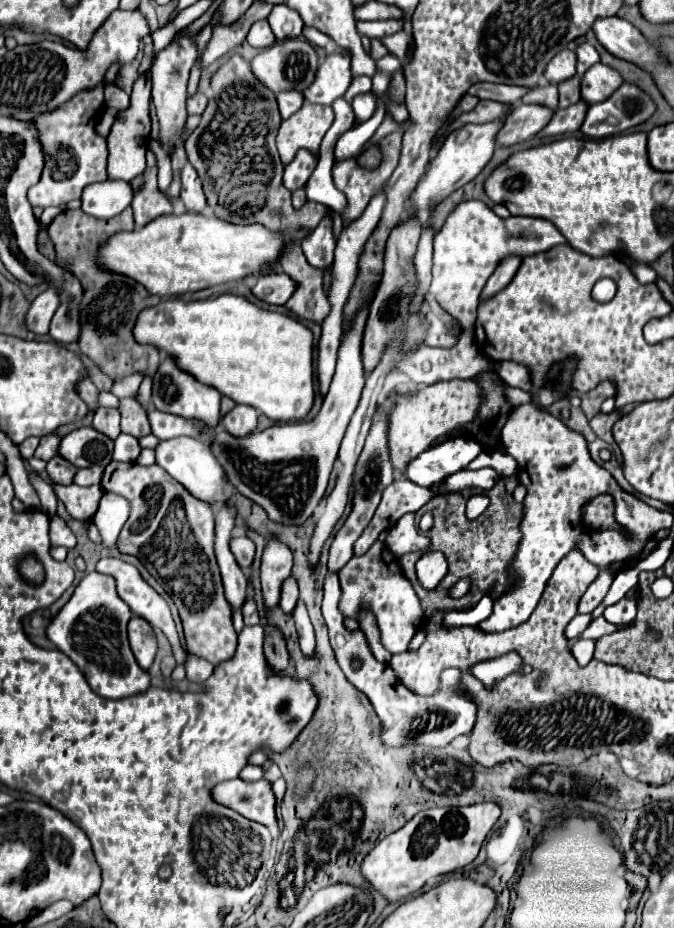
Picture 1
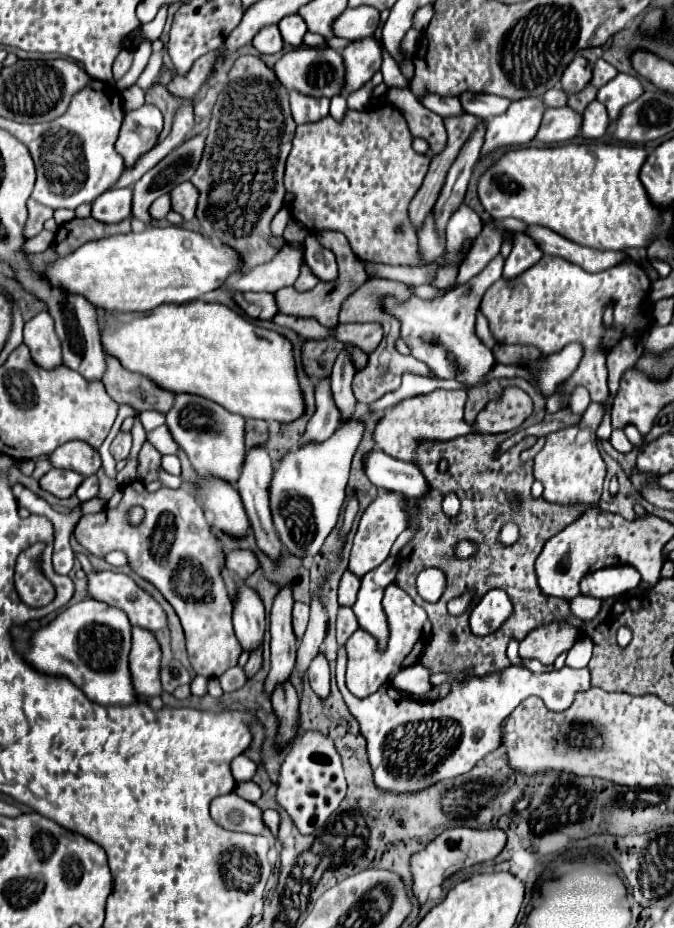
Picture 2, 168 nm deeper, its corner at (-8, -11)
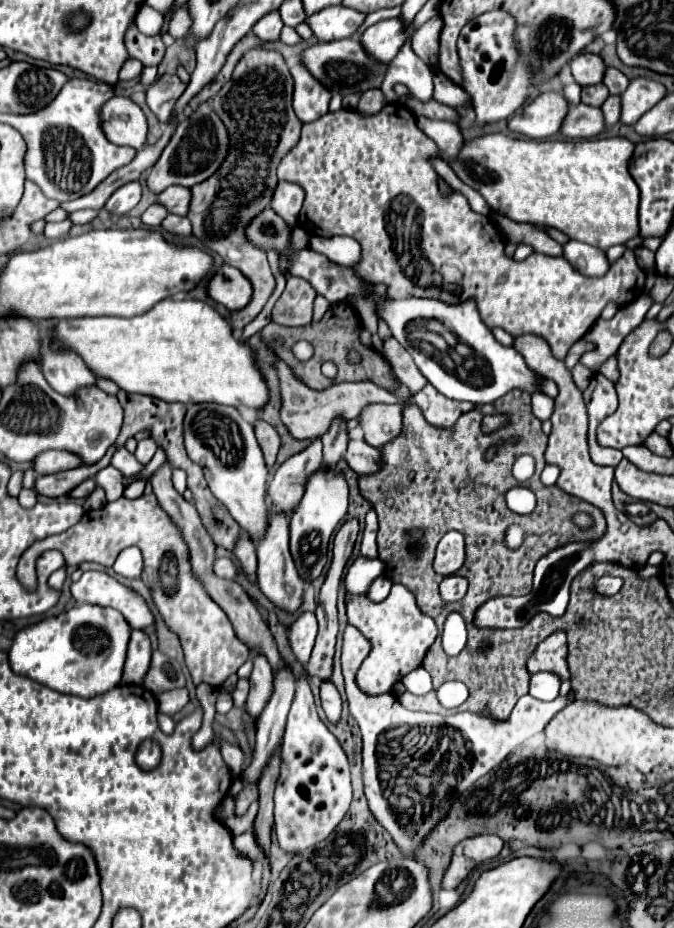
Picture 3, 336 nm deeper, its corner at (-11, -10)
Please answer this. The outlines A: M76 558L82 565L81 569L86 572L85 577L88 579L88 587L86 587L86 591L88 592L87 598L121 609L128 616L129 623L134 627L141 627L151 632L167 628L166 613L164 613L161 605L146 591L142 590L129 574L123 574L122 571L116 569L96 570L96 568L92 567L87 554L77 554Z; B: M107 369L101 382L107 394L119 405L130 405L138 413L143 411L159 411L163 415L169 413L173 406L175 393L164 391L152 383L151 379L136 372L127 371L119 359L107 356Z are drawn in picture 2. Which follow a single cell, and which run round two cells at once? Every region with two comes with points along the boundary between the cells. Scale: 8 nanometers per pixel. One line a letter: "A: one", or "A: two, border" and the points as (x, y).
A: one
B: one

